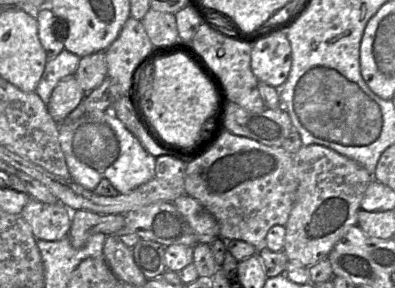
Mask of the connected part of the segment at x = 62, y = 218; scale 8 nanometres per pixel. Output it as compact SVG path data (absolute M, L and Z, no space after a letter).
M31 198L20 215L29 224L37 240L59 241L66 237L70 230L72 211L60 202L46 204Z

